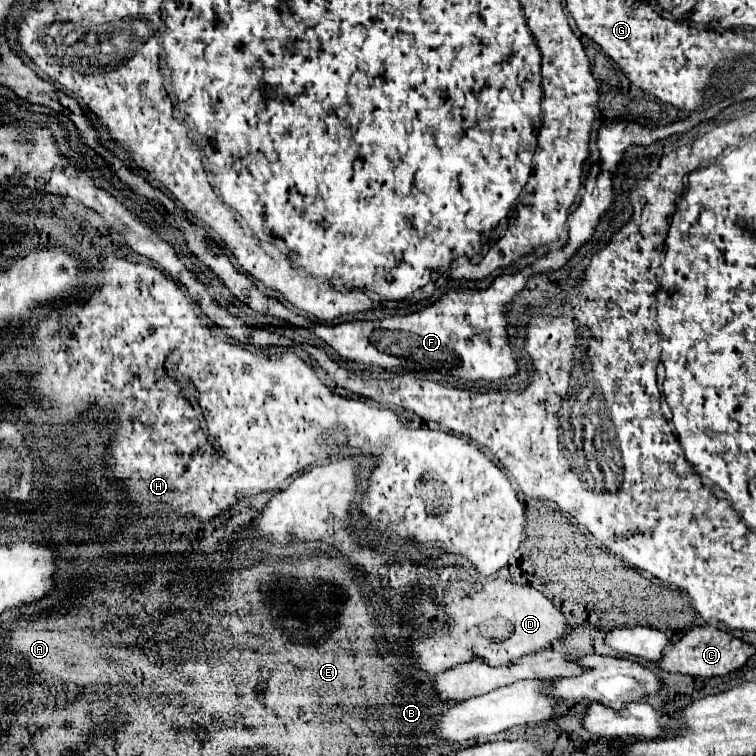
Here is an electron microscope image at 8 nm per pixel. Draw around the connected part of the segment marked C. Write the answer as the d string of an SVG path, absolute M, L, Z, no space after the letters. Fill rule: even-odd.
M696 626L688 630L678 642L672 642L664 648L662 660L658 660L658 666L664 672L670 674L688 674L688 676L700 676L700 678L712 678L712 676L724 676L740 666L754 654L754 648L742 642L740 638L734 638L732 634L718 630L714 626Z

